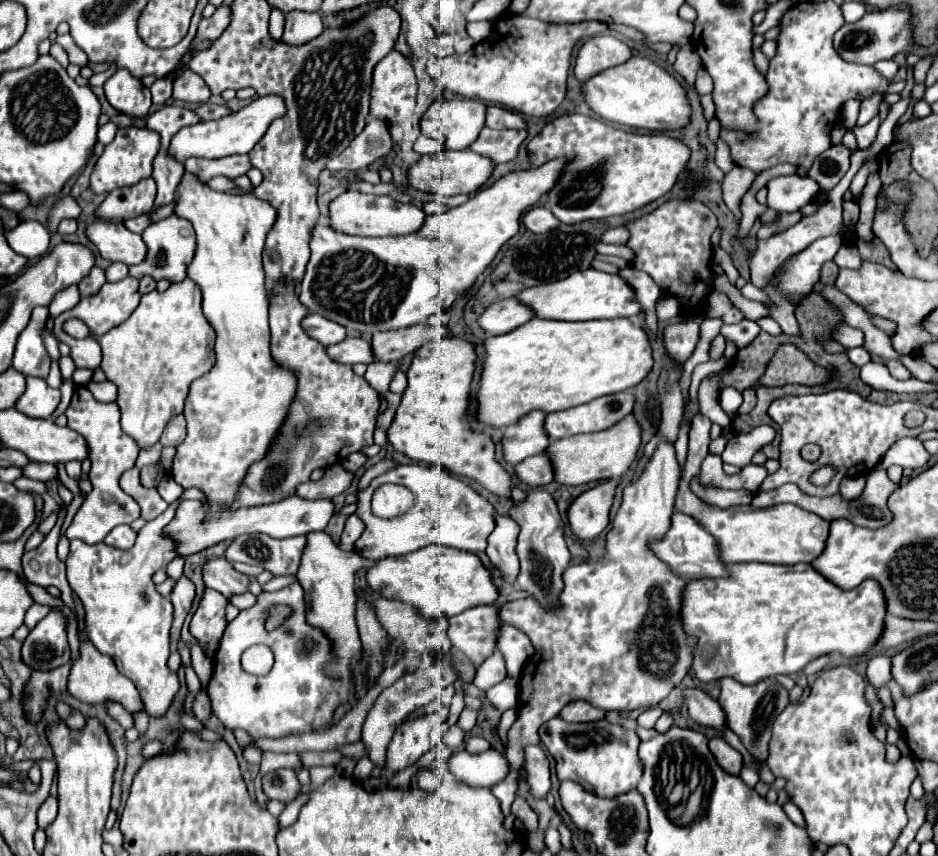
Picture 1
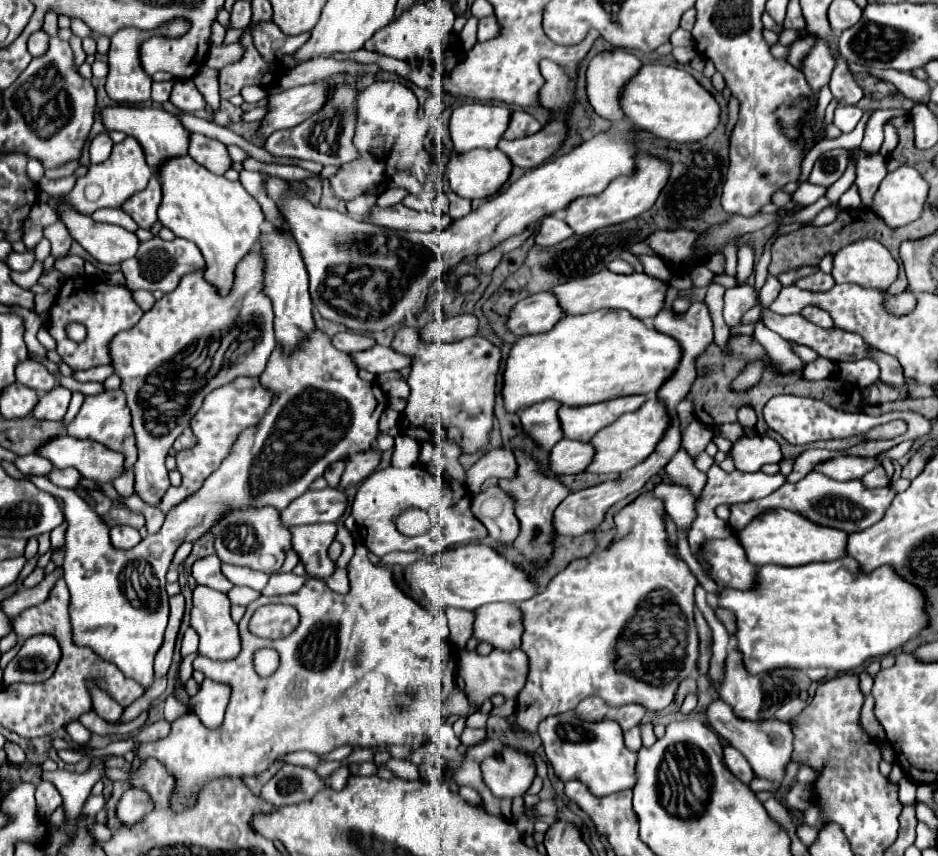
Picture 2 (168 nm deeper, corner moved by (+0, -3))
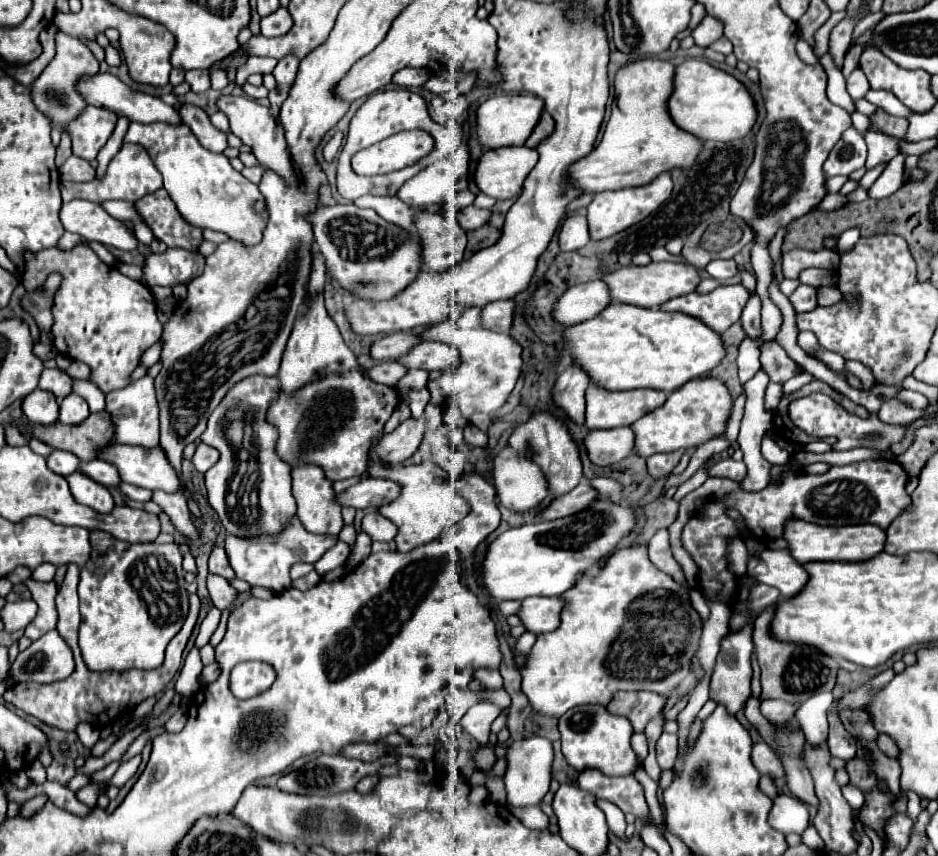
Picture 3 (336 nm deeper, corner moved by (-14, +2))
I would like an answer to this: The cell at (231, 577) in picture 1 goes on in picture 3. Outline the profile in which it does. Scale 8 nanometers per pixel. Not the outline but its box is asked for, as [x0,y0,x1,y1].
[208,546,234,580]

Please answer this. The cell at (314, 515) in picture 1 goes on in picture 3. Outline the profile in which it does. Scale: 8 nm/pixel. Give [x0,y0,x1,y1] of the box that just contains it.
[338,476,400,508]

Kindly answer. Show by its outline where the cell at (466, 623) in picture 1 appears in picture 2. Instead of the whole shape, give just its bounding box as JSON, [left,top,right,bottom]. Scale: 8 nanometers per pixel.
[472,603,522,651]

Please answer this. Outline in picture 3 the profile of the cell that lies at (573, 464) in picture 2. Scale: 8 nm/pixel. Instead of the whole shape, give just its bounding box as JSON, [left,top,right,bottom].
[584,426,634,466]

